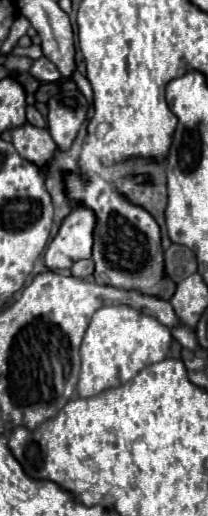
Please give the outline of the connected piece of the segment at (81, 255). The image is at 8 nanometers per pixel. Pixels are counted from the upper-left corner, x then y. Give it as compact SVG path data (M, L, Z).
M76 207L62 223L58 235L44 253L44 265L50 271L70 269L80 259L90 259L92 227L96 217L86 207Z

